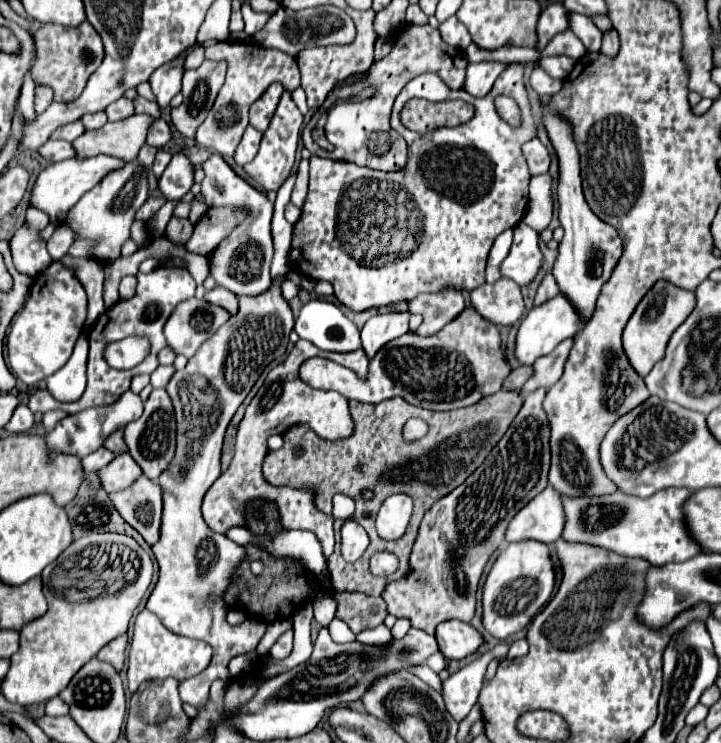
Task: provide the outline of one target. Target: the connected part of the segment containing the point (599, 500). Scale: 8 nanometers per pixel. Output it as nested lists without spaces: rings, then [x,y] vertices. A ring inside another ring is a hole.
[[[688,489],[660,491],[648,499],[632,497],[620,491],[612,495],[576,499],[560,495],[566,515],[562,539],[568,543],[588,543],[594,547],[604,547],[624,557],[638,557],[648,561],[650,565],[686,561],[692,555],[702,553],[702,549],[688,535],[688,529],[684,525],[682,503],[688,495]]]

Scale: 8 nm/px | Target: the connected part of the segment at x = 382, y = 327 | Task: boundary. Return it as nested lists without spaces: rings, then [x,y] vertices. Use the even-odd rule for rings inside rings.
[[[408,313],[370,317],[362,327],[362,349],[366,351],[368,359],[372,359],[388,341],[404,335],[408,331],[406,321]]]

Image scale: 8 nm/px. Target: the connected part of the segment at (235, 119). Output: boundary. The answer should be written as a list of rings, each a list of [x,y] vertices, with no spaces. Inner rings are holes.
[[[220,41],[216,45],[208,45],[206,59],[226,61],[228,73],[226,73],[226,83],[220,89],[212,111],[208,113],[206,121],[198,127],[196,143],[200,143],[202,147],[208,147],[212,153],[232,157],[242,139],[244,129],[248,127],[250,105],[270,87],[270,83],[280,81],[284,85],[284,89],[288,89],[288,91],[294,91],[296,87],[300,87],[298,63],[294,57],[284,55],[282,51],[266,49],[256,43],[236,43],[236,41]]]

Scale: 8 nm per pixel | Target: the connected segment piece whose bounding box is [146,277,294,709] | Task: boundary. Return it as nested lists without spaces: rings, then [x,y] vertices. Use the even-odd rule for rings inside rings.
[[[286,277],[272,281],[272,287],[260,297],[240,297],[240,311],[202,343],[188,365],[176,371],[166,387],[176,411],[178,443],[176,457],[160,475],[164,511],[160,539],[152,545],[160,565],[160,577],[146,607],[158,615],[172,633],[206,641],[214,651],[210,665],[200,675],[179,683],[182,701],[196,709],[204,707],[212,681],[232,679],[228,670],[230,659],[256,649],[264,635],[262,621],[244,621],[240,625],[230,625],[226,621],[228,607],[224,603],[224,593],[248,553],[226,535],[212,533],[202,519],[200,505],[208,487],[222,475],[220,457],[230,419],[258,381],[264,367],[286,353],[294,315],[280,293],[280,283],[284,279]]]

